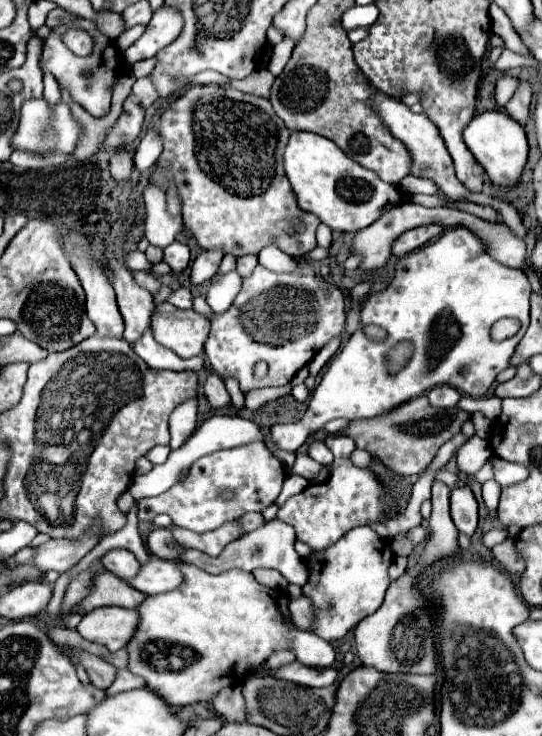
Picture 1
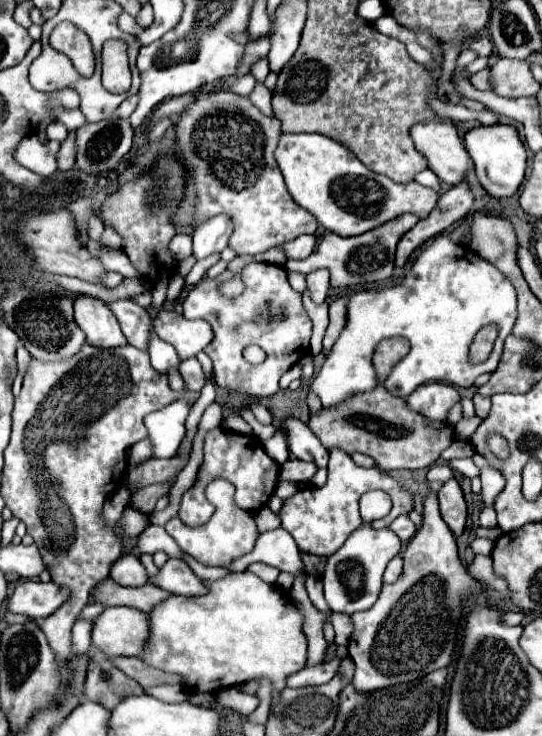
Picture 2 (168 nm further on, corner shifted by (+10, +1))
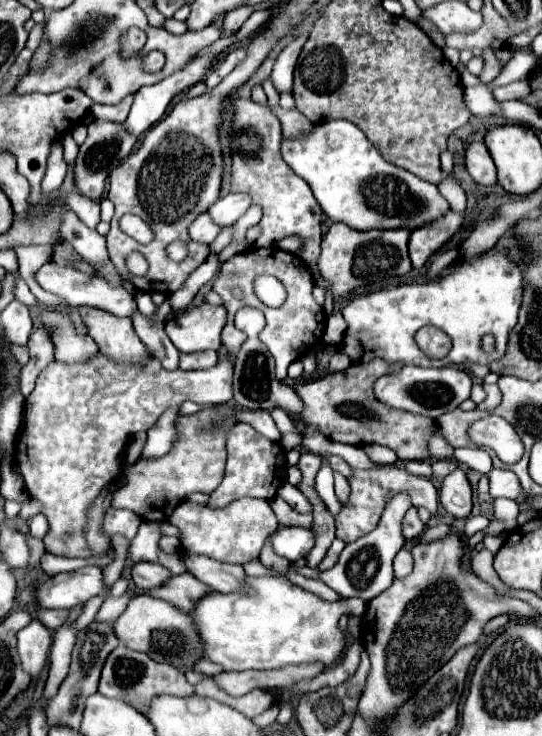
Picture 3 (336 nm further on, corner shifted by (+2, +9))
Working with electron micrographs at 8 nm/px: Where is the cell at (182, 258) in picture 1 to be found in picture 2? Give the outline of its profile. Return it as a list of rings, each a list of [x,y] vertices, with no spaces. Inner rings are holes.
[[[177,234],[171,244],[169,244],[169,250],[175,254],[175,260],[185,260],[187,256],[193,254],[191,250],[191,236],[189,234]]]

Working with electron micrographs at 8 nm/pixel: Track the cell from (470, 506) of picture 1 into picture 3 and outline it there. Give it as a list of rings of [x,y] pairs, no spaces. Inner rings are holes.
[[[461,468],[451,472],[449,476],[443,478],[441,490],[439,490],[439,500],[443,508],[453,514],[455,518],[467,518],[471,514],[473,502],[471,502],[471,486],[467,482],[467,476]]]

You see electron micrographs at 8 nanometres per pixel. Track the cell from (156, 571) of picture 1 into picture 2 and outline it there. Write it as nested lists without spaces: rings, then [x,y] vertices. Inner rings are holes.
[[[169,558],[159,574],[155,578],[149,578],[153,584],[173,592],[173,594],[185,594],[185,596],[203,596],[207,592],[207,586],[201,578],[195,578],[191,568],[179,560]]]

